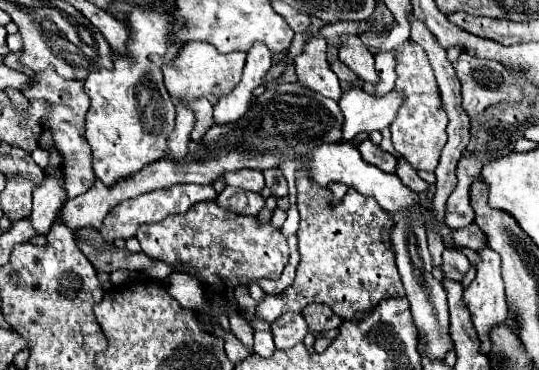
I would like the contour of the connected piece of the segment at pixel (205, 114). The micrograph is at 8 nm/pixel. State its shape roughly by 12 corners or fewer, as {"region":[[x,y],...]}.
{"region":[[206,98],[182,102],[196,114],[192,140],[200,142],[212,126],[212,104]]}

